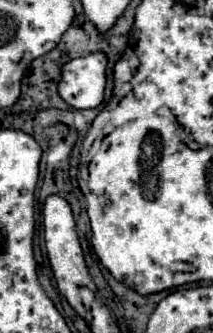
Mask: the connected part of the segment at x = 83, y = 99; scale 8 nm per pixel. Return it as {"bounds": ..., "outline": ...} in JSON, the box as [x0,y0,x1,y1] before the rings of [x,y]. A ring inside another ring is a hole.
{"bounds":[58,53,106,109],"outline":[[[92,53],[84,59],[72,59],[66,65],[62,65],[58,93],[70,107],[74,109],[98,107],[104,99],[104,87],[106,87],[106,55],[104,53]]]}

